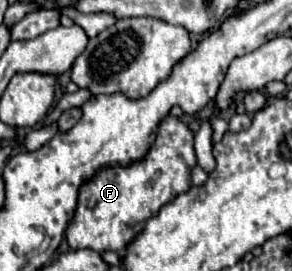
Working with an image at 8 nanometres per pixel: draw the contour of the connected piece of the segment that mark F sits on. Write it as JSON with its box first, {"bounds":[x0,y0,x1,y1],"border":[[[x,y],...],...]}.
{"bounds":[66,114,196,252],"border":[[[168,114],[158,124],[156,140],[142,160],[128,166],[104,166],[80,186],[76,210],[66,228],[70,248],[120,252],[144,228],[146,220],[158,212],[158,208],[190,190],[194,166],[196,154],[192,130],[180,118]]]}

